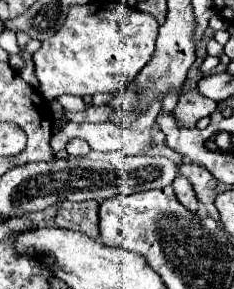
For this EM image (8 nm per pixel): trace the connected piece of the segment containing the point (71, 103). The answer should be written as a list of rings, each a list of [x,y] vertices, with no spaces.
[[[62,95],[58,97],[58,101],[64,105],[66,111],[76,113],[85,110],[86,105],[81,97],[74,95]]]

